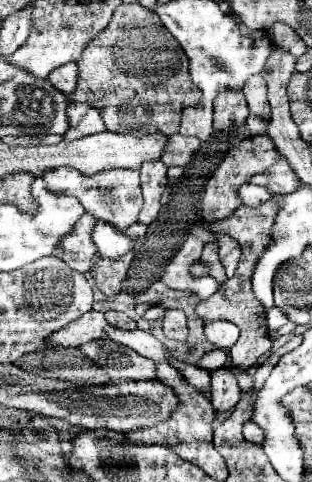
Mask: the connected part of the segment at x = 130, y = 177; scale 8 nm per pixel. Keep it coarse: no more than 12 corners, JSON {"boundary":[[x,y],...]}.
{"boundary":[[139,170],[85,176],[43,172],[51,194],[75,196],[85,212],[125,230],[137,222]]}

